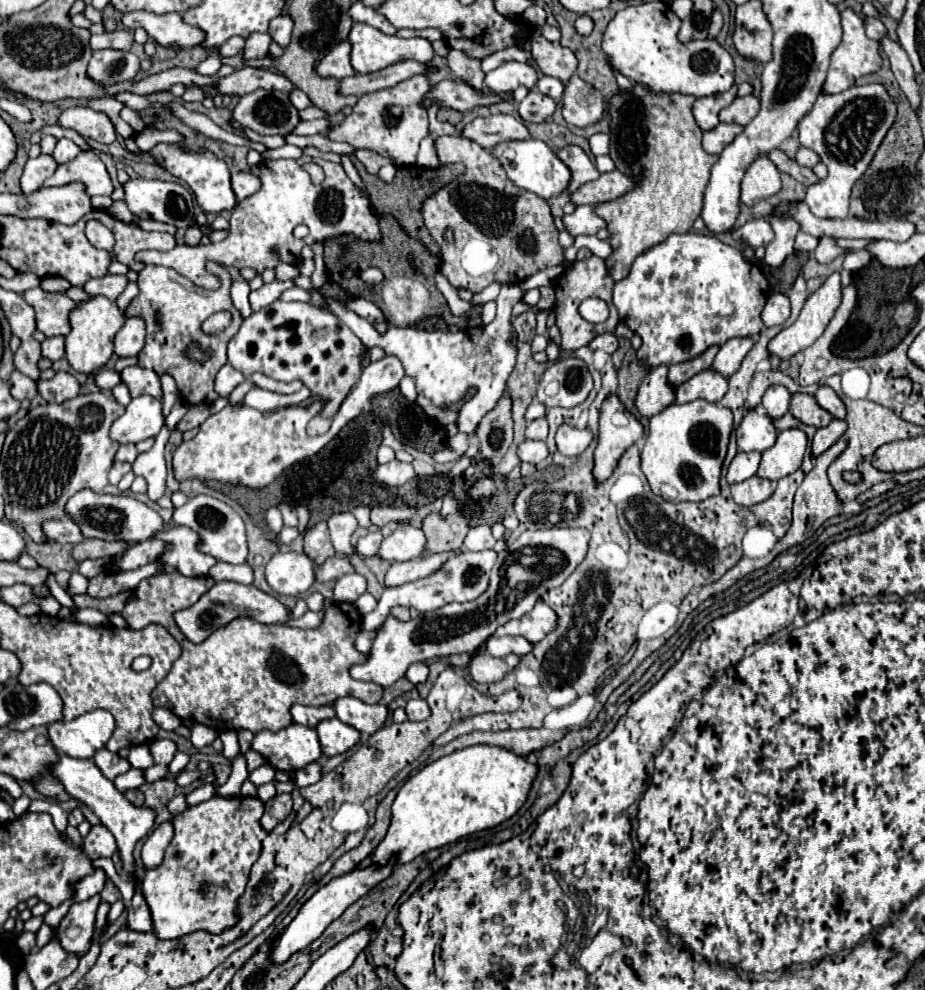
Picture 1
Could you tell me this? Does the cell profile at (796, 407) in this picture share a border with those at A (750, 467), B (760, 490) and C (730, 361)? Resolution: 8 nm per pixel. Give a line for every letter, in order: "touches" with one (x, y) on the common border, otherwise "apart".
A: apart
B: apart
C: apart

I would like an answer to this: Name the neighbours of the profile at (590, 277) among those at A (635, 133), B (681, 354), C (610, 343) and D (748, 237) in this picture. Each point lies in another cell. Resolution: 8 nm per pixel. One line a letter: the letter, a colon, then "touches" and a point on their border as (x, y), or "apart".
A: touches (608, 272)
B: touches (613, 302)
C: touches (599, 334)
D: apart

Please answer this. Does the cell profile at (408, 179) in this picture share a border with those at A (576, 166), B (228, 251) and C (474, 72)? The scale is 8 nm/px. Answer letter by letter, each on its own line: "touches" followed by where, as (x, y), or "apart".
A: apart
B: touches (373, 206)
C: apart

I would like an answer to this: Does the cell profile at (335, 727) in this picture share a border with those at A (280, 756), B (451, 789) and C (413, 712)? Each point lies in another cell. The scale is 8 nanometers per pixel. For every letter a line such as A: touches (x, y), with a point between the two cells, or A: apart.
A: touches (319, 740)
B: apart
C: apart

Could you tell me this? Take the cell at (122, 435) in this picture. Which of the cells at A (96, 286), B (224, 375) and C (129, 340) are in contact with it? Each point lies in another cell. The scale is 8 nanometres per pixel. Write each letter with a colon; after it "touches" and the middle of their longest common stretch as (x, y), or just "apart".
A: apart
B: apart
C: apart

